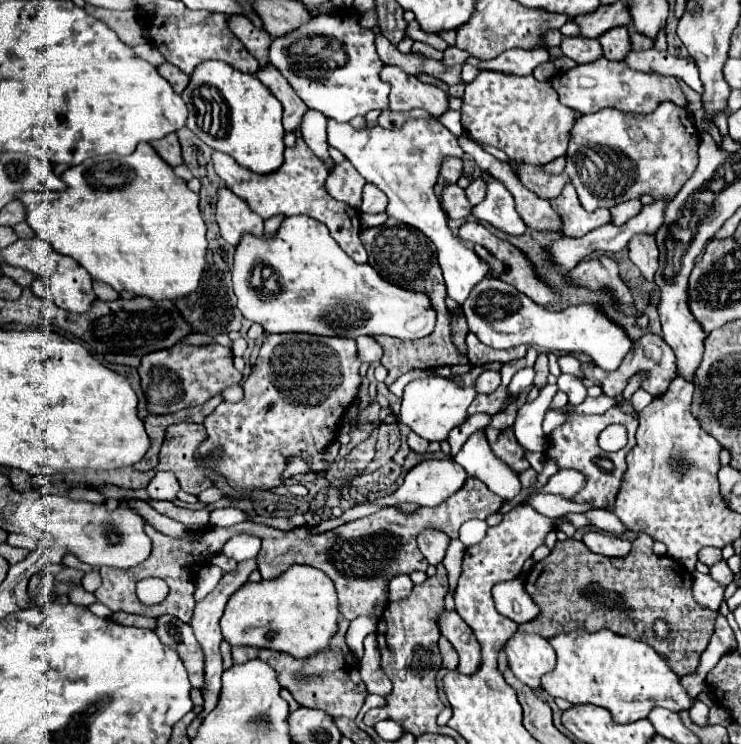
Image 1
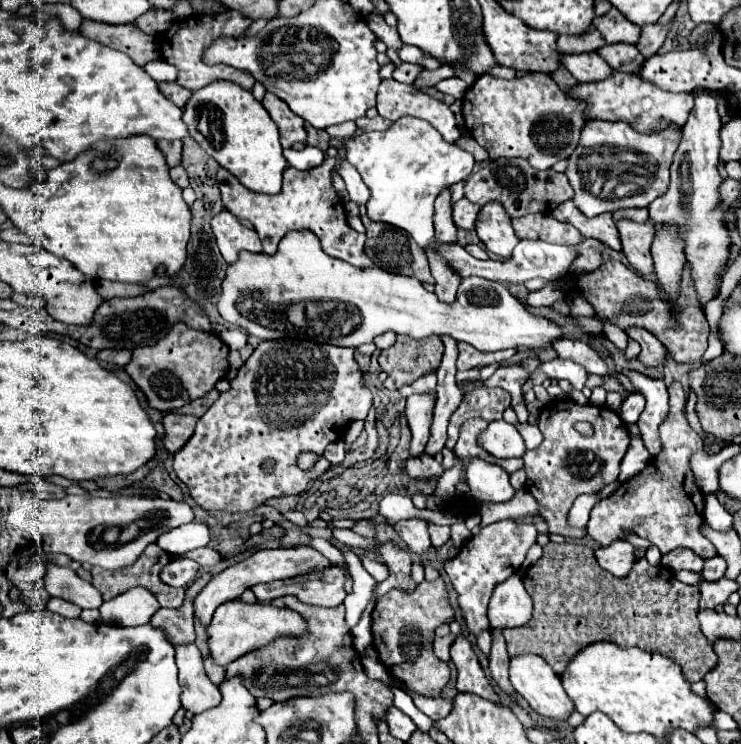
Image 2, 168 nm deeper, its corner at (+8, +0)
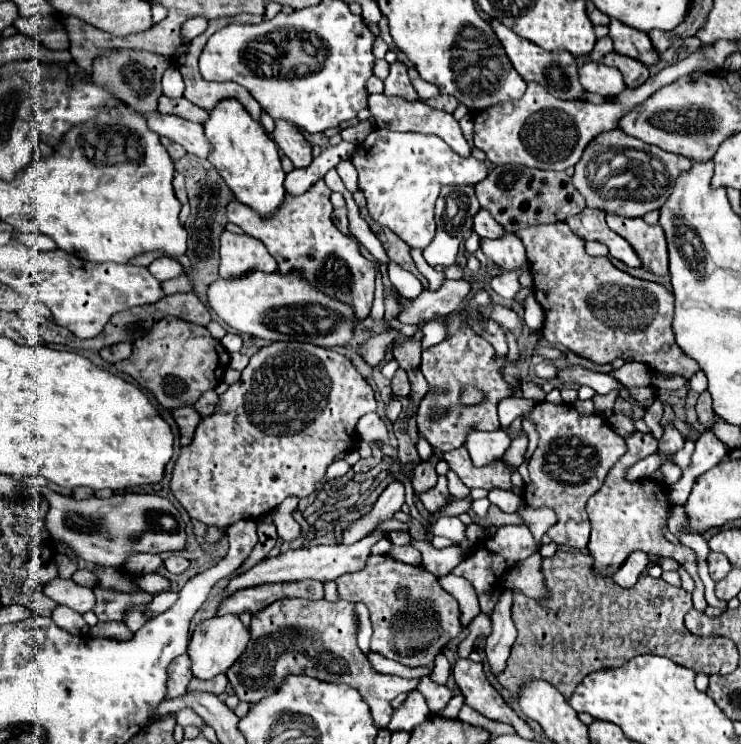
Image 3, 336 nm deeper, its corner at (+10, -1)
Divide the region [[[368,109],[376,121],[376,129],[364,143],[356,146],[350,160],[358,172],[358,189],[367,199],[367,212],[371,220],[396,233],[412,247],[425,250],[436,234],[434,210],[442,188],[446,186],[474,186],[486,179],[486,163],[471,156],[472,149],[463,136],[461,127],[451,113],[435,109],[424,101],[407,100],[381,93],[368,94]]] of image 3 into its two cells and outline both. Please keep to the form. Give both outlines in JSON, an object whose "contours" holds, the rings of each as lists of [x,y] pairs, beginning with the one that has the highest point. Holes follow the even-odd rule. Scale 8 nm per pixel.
{"contours":[[[[384,92],[370,93],[368,94],[368,109],[376,121],[376,128],[387,128],[399,132],[411,131],[422,134],[435,134],[441,137],[449,145],[449,148],[453,149],[461,157],[467,157],[472,153],[472,149],[465,140],[461,127],[453,114],[435,109],[424,103],[424,101],[420,101],[419,98],[417,100],[407,100],[398,98],[398,96],[385,95]]],[[[376,128],[356,146],[350,160],[358,172],[358,189],[367,199],[371,220],[396,233],[412,247],[425,250],[436,234],[434,210],[442,188],[474,186],[486,179],[486,163],[468,155],[461,157],[435,134]]]]}

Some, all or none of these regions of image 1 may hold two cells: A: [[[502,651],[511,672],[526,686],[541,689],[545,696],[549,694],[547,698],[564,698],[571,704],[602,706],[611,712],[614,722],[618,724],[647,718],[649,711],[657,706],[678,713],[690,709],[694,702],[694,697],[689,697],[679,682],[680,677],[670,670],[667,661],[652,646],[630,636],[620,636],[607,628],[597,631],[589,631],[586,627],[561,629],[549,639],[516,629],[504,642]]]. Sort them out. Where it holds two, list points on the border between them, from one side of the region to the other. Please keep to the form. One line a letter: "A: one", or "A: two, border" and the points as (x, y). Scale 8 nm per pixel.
A: two, border (548, 639), (547, 641), (555, 652), (555, 663), (539, 679), (540, 688)

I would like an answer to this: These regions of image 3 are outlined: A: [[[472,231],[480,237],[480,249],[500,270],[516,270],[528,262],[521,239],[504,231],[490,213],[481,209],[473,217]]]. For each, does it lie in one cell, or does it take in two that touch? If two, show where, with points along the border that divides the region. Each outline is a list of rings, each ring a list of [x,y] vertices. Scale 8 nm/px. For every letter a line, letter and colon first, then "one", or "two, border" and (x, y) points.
A: two, border (504, 231), (496, 238), (480, 238)

